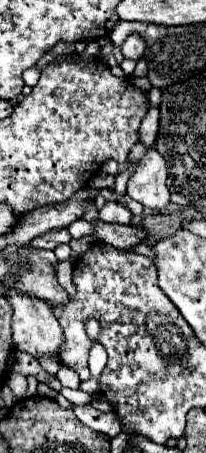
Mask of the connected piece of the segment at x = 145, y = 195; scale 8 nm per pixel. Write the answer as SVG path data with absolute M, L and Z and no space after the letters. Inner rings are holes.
M150 147L140 159L136 171L130 175L126 193L146 209L160 211L170 203L166 177L166 159L154 147Z

